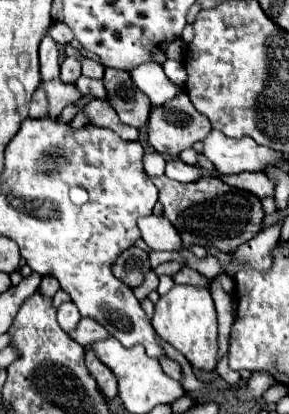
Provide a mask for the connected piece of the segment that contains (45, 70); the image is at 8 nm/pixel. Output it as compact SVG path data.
M47 33L39 45L39 59L41 59L41 79L55 79L59 77L59 49L53 37Z

